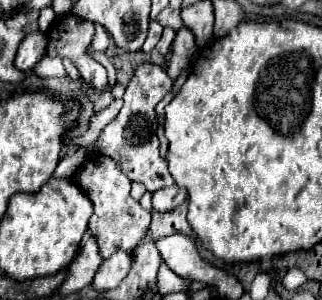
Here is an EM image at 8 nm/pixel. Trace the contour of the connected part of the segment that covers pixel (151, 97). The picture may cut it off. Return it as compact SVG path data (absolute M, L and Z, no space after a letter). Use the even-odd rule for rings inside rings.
M143 63L133 71L131 81L127 83L125 89L125 97L123 97L123 107L117 113L117 117L103 129L99 141L87 149L77 149L71 155L65 155L57 169L55 175L57 177L69 177L73 175L73 171L77 171L77 163L81 163L81 159L85 159L85 155L89 155L89 151L105 151L105 155L113 157L121 171L133 179L139 181L147 187L147 191L155 193L161 187L173 185L173 177L167 171L167 161L161 157L159 153L159 137L155 135L155 127L157 127L157 117L155 117L155 105L173 89L173 79L167 75L167 67L165 65L155 65L155 63Z

